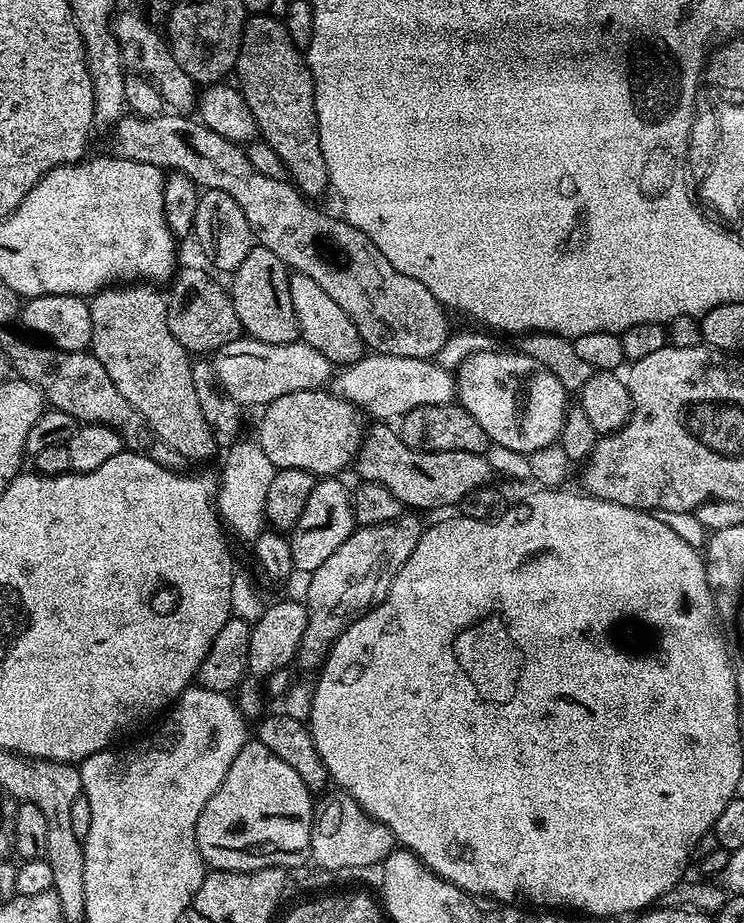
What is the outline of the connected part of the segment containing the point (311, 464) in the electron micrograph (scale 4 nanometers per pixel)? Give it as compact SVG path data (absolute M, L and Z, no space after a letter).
M328 390L282 394L282 398L263 405L261 412L258 439L266 458L277 469L301 468L315 478L332 478L347 464L349 467L366 431L360 409Z

